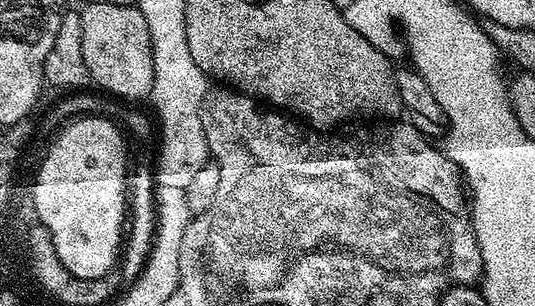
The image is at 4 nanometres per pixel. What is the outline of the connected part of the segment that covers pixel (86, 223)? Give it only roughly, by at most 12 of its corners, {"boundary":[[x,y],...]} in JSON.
{"boundary":[[71,121],[35,176],[38,223],[77,278],[116,267],[125,136]]}

